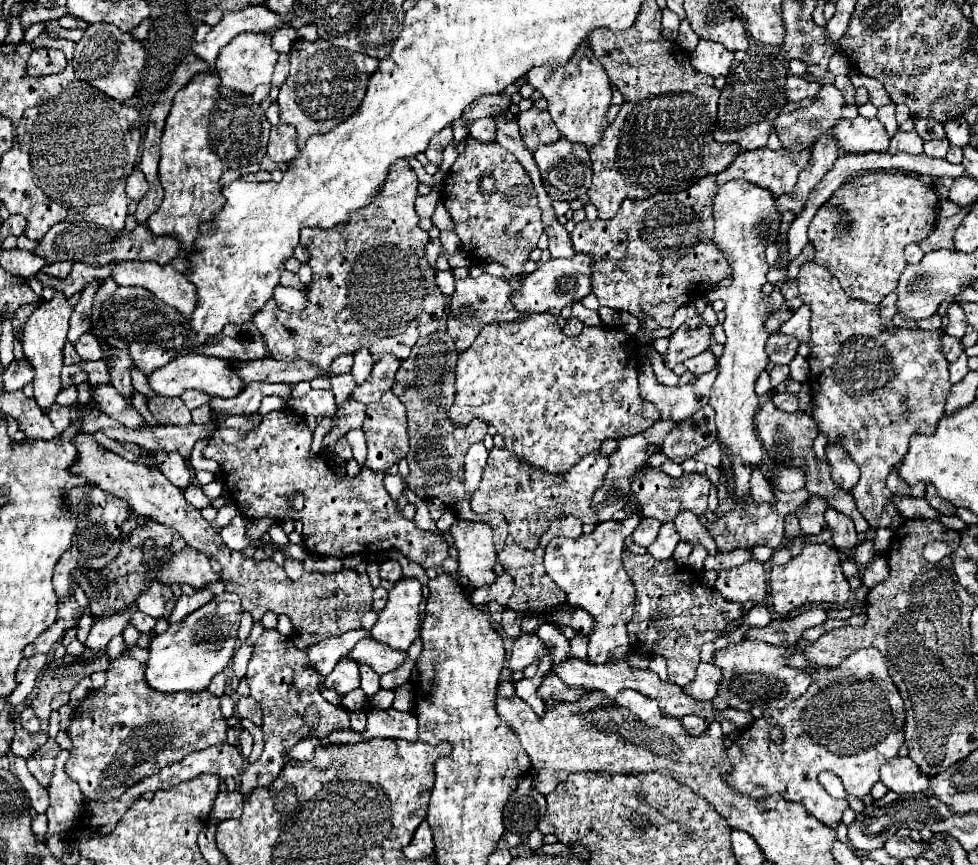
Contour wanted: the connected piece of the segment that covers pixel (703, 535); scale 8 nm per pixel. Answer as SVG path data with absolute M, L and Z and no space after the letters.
M680 512L676 518L674 518L674 524L676 524L676 530L680 534L680 540L682 542L688 542L692 546L700 544L708 550L708 554L712 556L714 552L718 552L716 544L714 544L714 538L710 536L710 532L706 530L706 526L702 524L700 518L696 518L692 512Z

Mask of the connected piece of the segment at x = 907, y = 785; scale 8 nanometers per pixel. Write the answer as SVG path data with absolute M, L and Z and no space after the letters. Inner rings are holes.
M892 758L880 770L880 780L894 792L924 792L928 788L928 776L920 772L920 768L906 758Z

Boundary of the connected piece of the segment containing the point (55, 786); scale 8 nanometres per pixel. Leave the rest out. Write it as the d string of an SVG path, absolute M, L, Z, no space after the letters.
M62 750L56 758L55 768L50 780L50 806L46 810L48 816L48 834L46 838L50 838L52 834L60 834L60 832L68 832L76 818L80 816L80 806L82 806L82 792L78 788L78 784L68 776L58 776L65 769L65 764L70 758L69 750Z

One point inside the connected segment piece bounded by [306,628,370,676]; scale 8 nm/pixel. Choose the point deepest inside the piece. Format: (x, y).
(323, 657)

